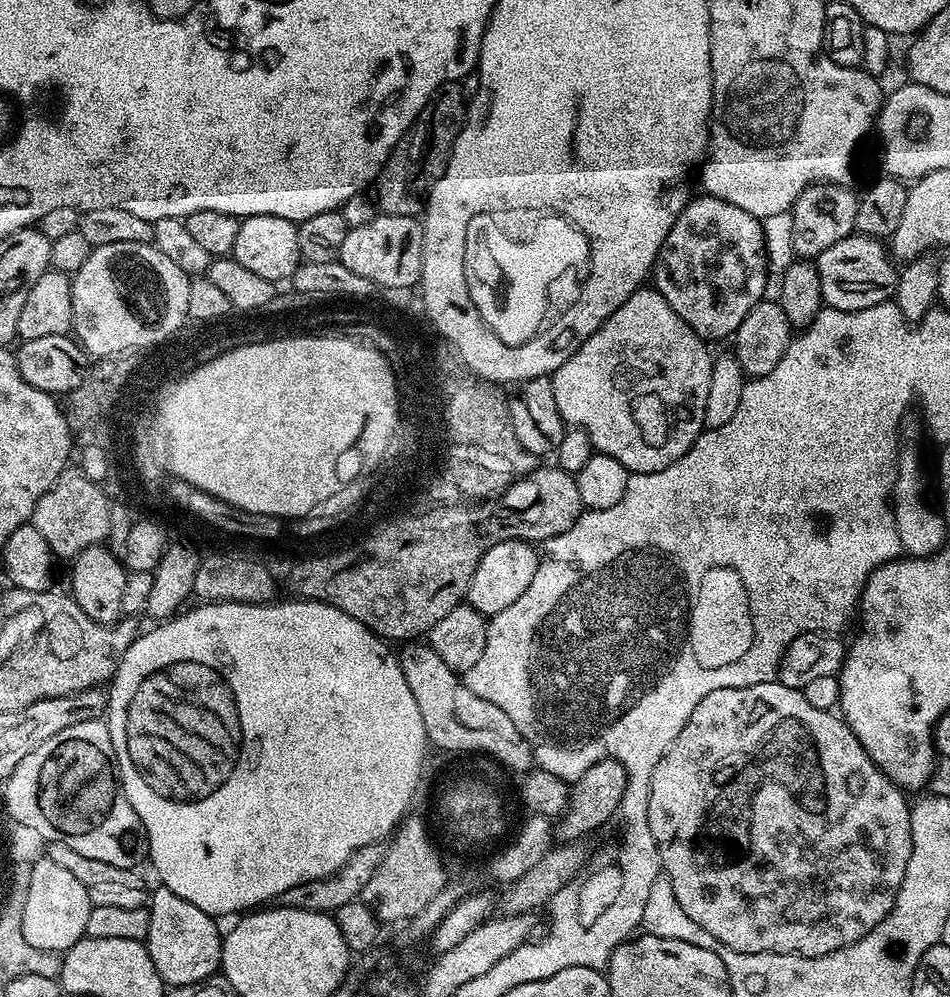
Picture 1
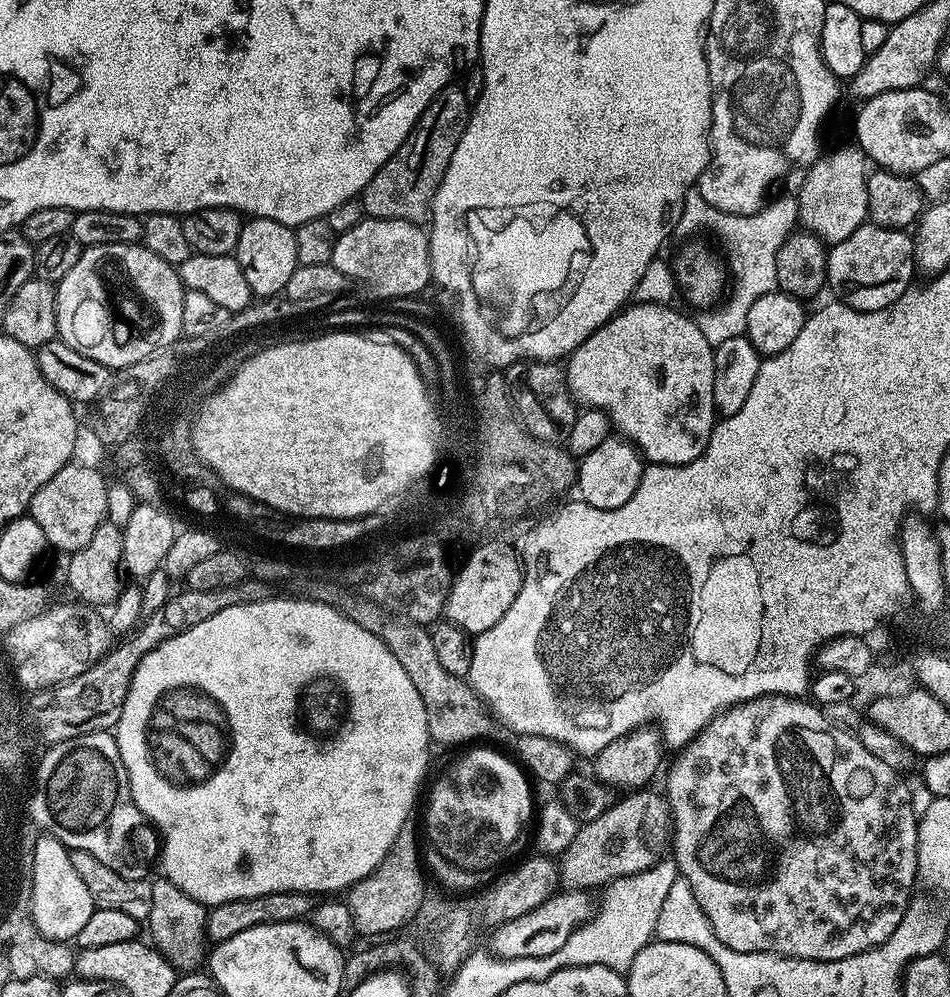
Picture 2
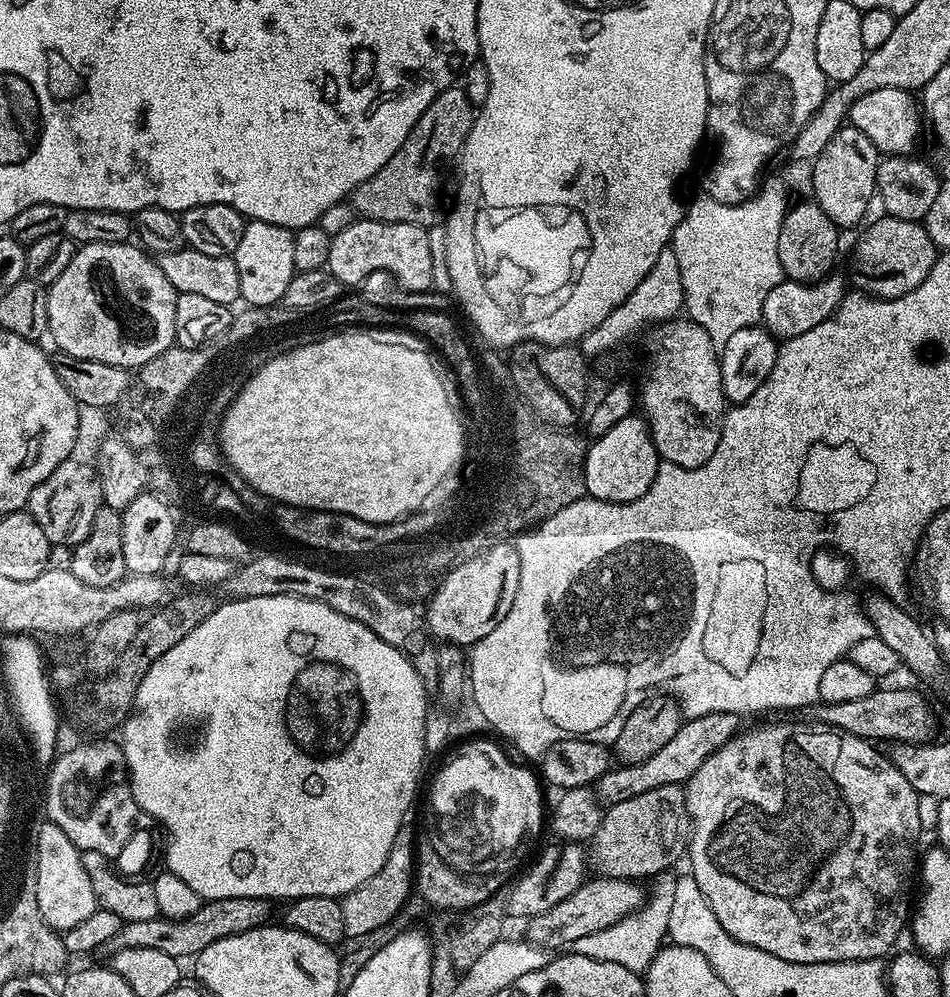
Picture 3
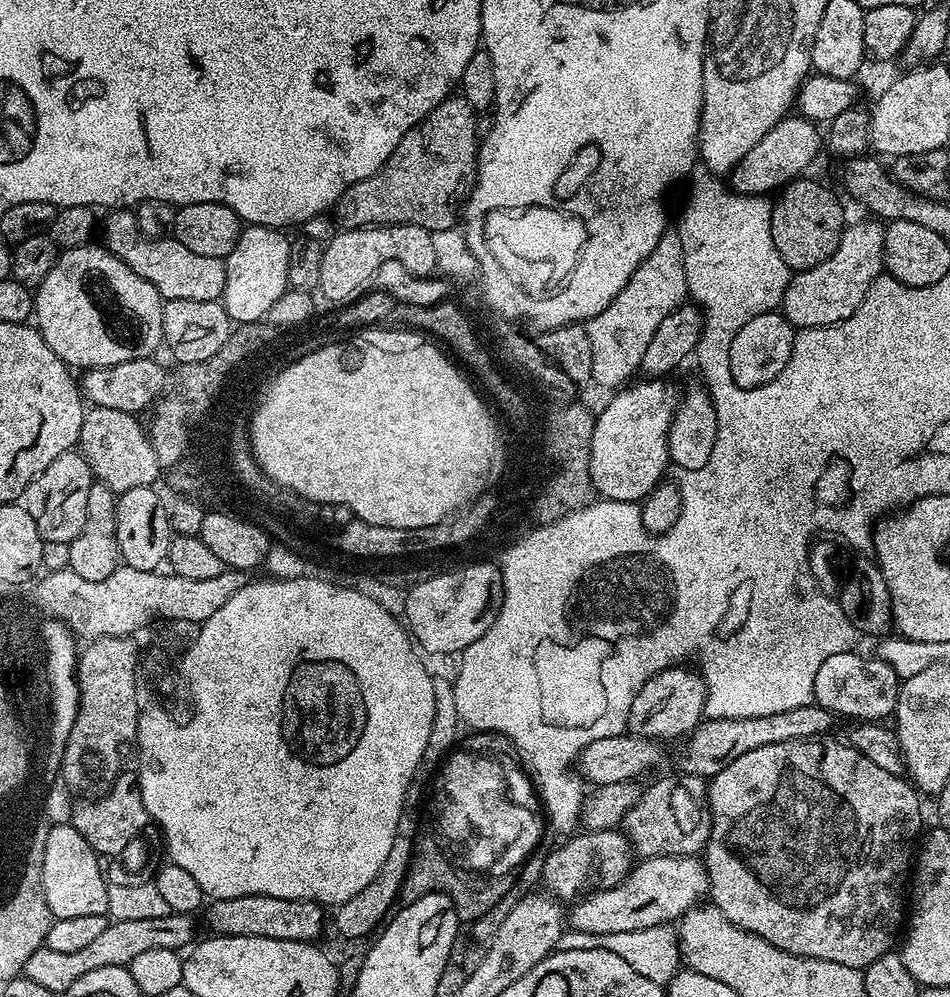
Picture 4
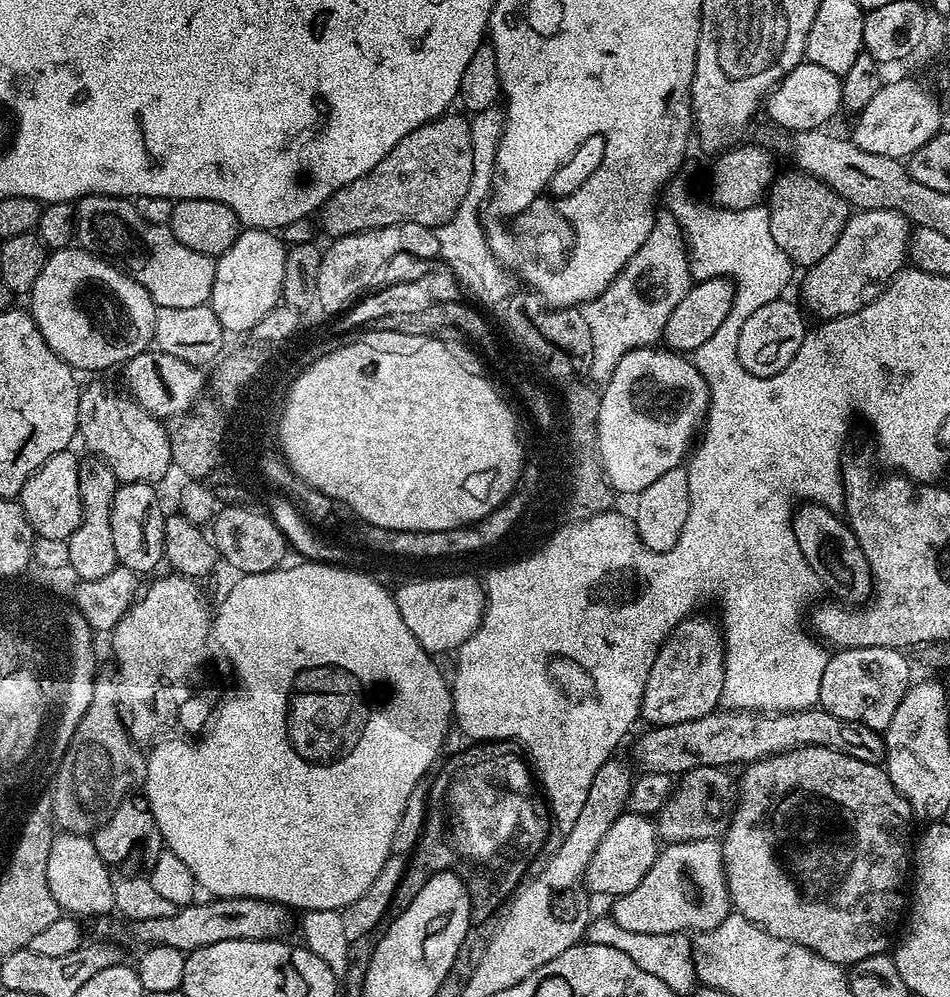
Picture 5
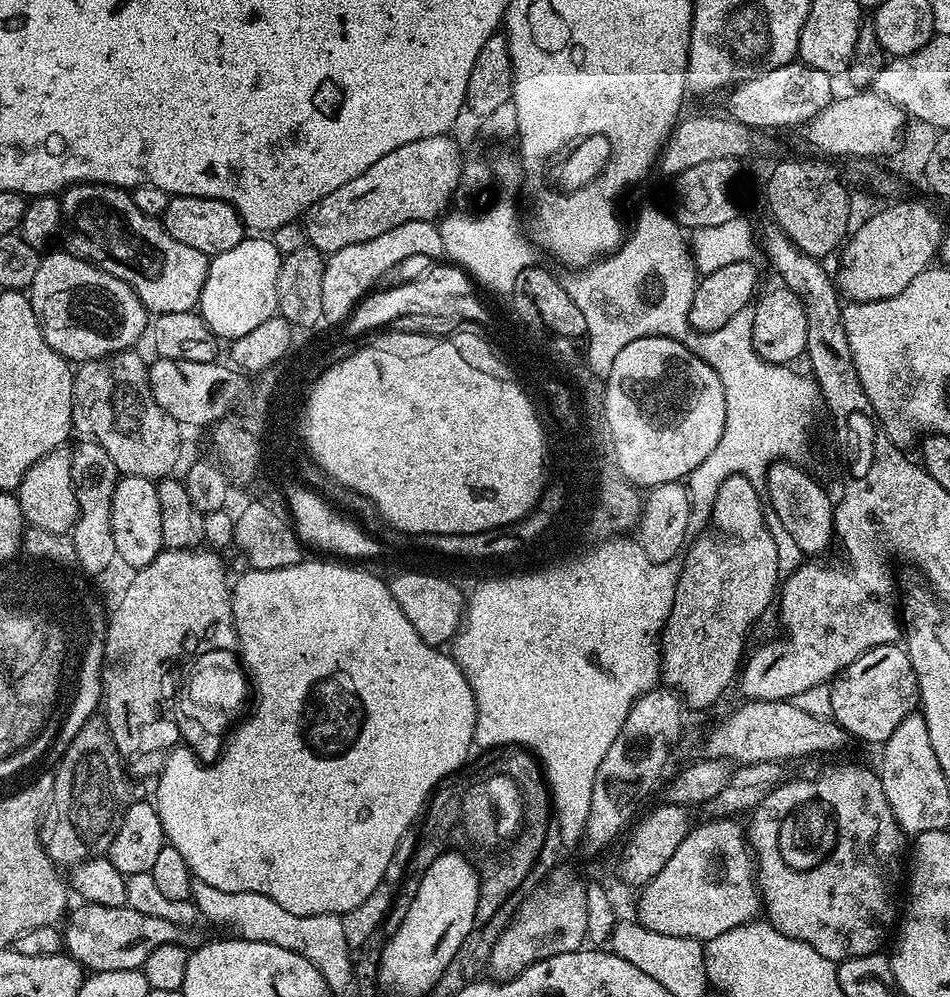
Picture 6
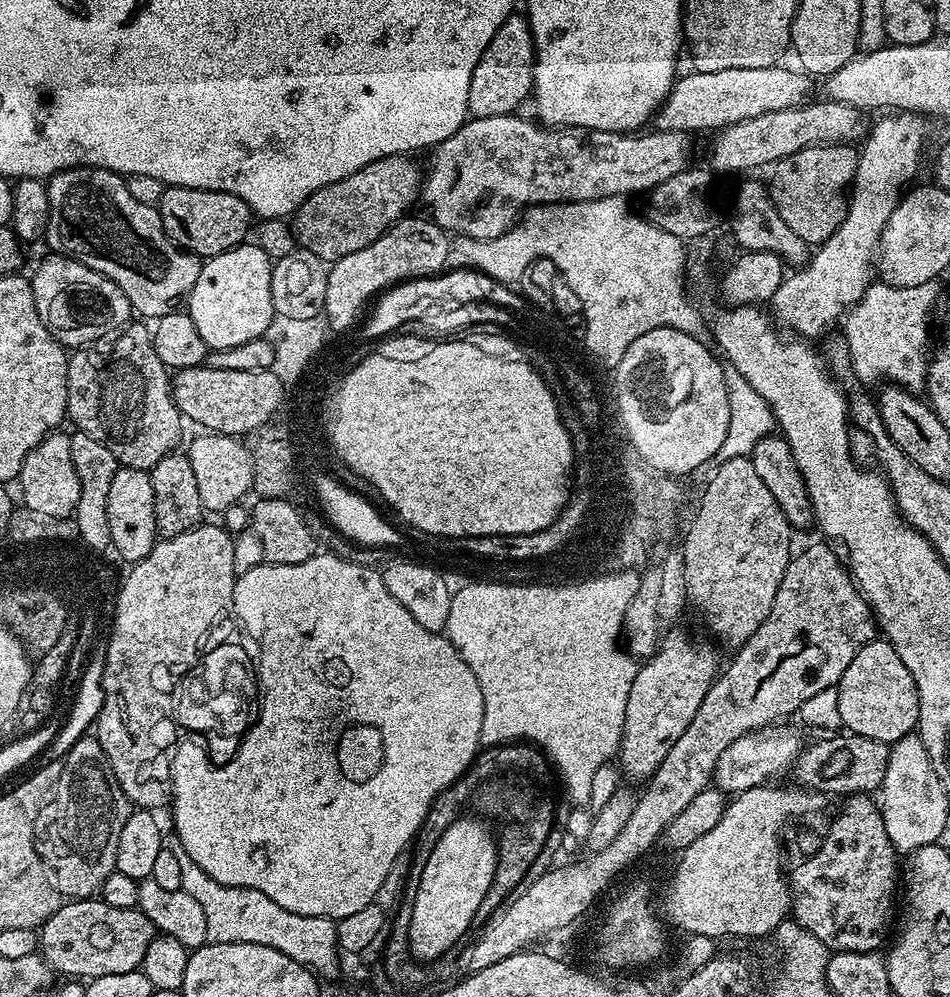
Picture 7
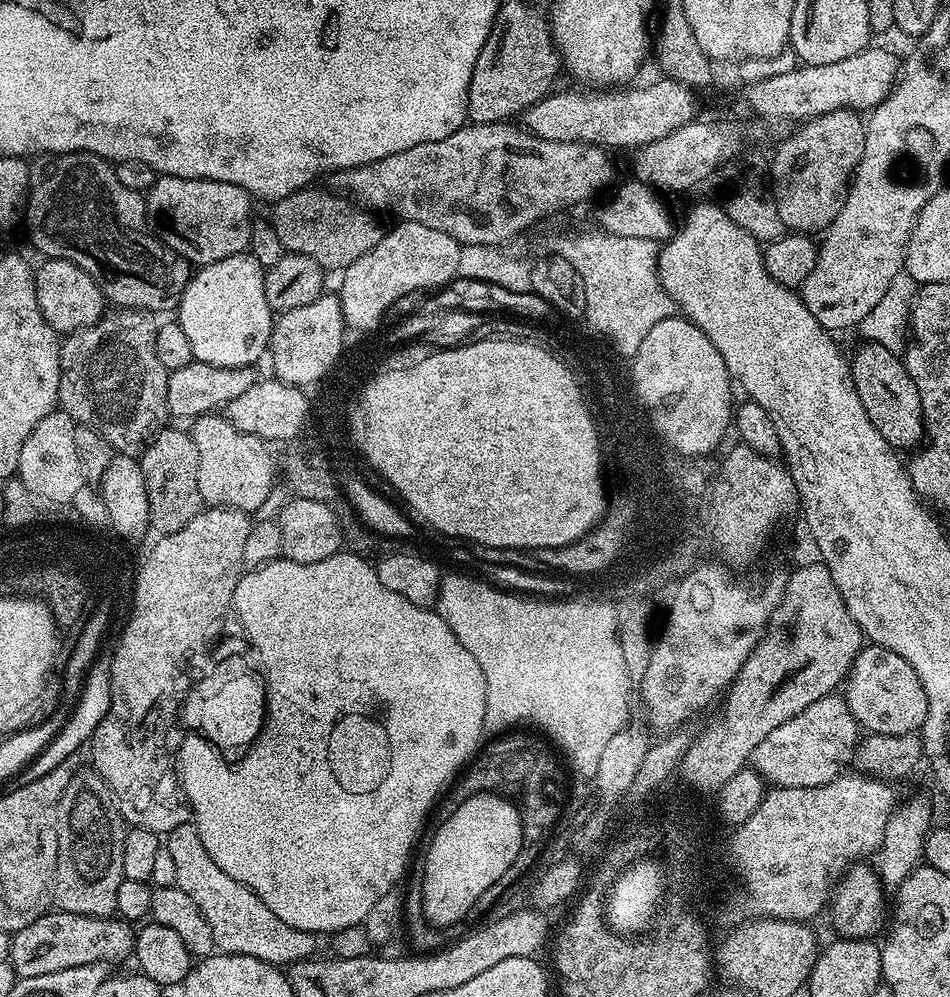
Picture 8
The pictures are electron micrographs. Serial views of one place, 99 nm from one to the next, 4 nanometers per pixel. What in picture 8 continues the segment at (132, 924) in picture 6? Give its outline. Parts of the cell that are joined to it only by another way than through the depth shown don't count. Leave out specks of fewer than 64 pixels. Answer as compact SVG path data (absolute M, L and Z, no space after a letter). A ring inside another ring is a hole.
M49 910L39 916L30 926L26 926L21 932L12 936L10 949L10 963L13 973L17 977L37 976L38 974L54 974L54 970L66 970L74 966L86 966L87 964L103 964L113 966L119 960L124 960L134 952L134 928L129 921L112 916L83 916L82 914L70 914L59 910Z

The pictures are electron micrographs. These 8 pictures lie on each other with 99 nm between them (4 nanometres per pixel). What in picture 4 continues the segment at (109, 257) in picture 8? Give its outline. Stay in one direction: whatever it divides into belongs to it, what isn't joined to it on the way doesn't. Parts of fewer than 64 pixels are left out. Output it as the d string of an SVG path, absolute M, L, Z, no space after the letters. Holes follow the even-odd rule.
M112 210L107 215L108 217L105 220L103 217L102 220L102 232L104 228L103 247L107 248L109 252L113 252L118 259L124 260L126 266L130 266L130 270L134 270L134 274L146 278L146 282L150 282L150 286L154 286L154 290L158 290L158 294L163 296L165 300L190 298L194 302L206 302L207 300L220 300L223 297L226 286L224 260L206 258L203 254L194 254L194 250L186 250L186 246L182 246L182 242L178 242L174 238L155 240L149 236L143 236L138 230L135 215L131 211Z

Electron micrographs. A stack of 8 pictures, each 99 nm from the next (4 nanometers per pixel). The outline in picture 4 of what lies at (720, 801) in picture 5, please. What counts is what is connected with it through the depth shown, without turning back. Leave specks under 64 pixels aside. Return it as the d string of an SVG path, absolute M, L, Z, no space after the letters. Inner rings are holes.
M675 775L664 776L661 780L654 781L649 788L645 787L641 791L640 798L635 806L624 815L622 832L623 835L628 837L631 851L637 857L694 856L703 853L704 846L710 838L712 812L708 808L708 784L705 777Z

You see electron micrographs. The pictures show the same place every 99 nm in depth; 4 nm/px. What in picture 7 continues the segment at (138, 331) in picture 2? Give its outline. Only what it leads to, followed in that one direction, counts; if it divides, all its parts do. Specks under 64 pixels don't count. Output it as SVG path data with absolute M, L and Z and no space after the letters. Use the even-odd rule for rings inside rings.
M48 254L37 266L36 273L31 273L30 283L42 322L65 349L80 350L95 345L92 344L95 340L119 333L131 321L128 319L133 319L134 313L126 294L122 294L110 278L90 270L90 266L82 262L71 260L69 256Z

